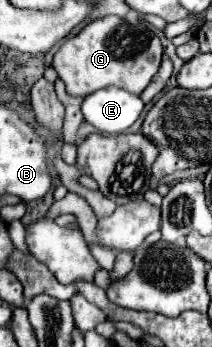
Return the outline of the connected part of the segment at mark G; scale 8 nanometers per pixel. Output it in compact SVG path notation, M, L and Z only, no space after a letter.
M103 16L89 22L77 36L69 38L53 56L51 66L65 82L67 94L89 96L107 86L119 86L131 94L141 94L161 64L161 40L145 24L129 24L119 16Z

